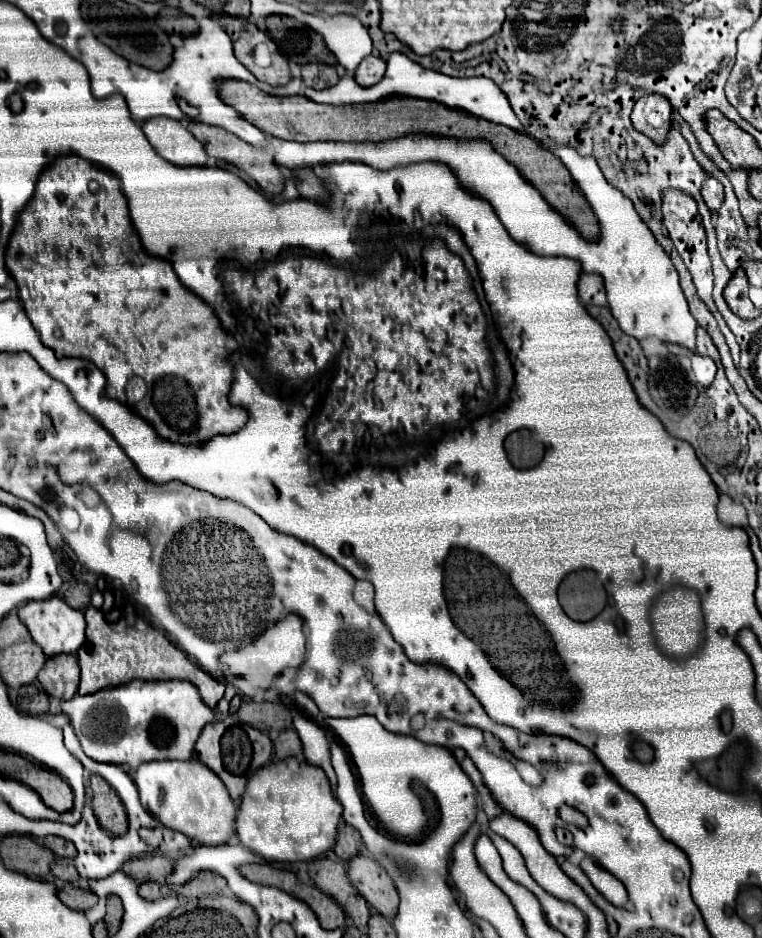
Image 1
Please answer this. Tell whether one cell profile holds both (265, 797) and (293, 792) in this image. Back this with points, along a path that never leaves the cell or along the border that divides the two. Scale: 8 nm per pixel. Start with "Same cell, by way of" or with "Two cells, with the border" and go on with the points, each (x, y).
Same cell, by way of (268, 782)

